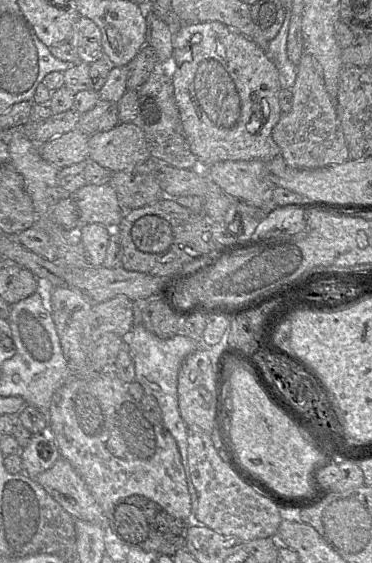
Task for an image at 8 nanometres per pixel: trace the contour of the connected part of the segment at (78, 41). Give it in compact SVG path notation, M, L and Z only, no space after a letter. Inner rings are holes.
M79 16L68 42L81 61L93 63L104 56L101 38L101 31L96 23L87 17Z

